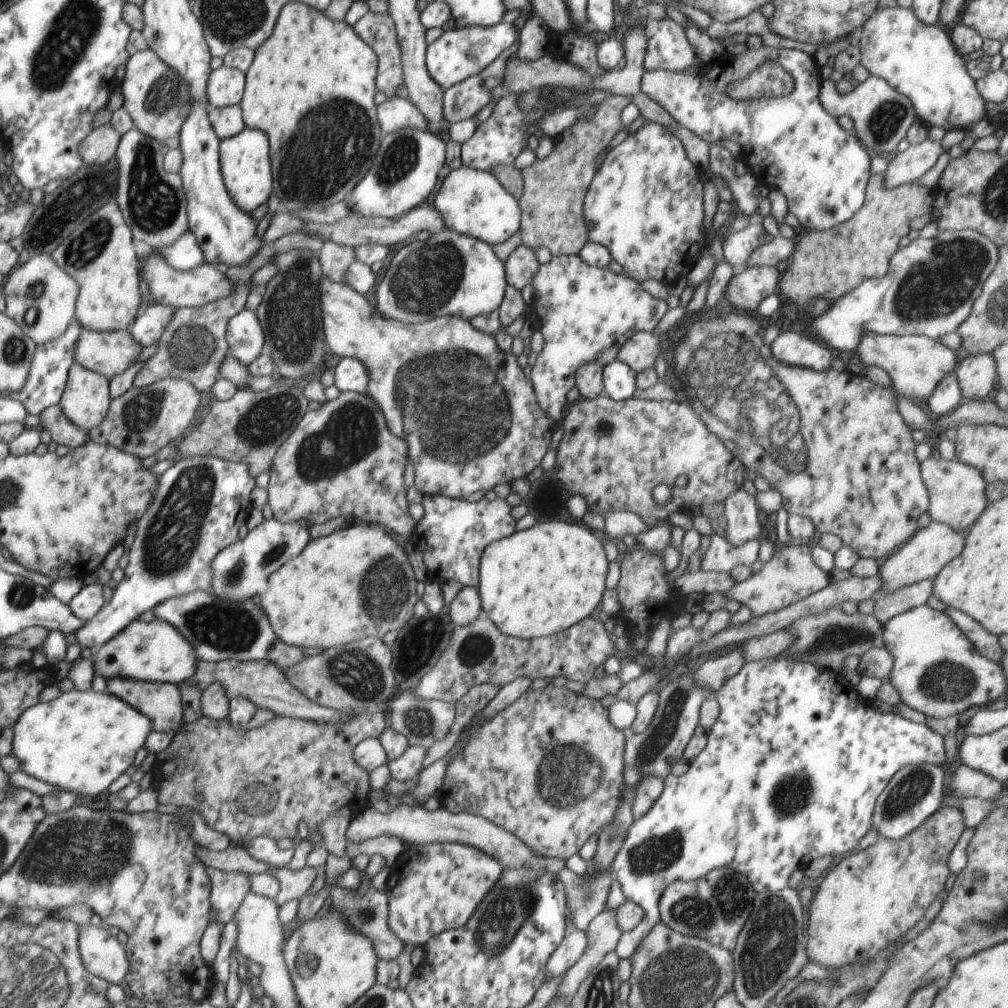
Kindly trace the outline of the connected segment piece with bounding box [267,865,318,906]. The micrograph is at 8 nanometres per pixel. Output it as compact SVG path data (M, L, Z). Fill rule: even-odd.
M305 866L302 870L293 871L287 867L272 867L268 869L270 875L276 877L280 883L280 892L275 902L278 906L291 899L306 898L307 891L312 887L318 876L318 866Z

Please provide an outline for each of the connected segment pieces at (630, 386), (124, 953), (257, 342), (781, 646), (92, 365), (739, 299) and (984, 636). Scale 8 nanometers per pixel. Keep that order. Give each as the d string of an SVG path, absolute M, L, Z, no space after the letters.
M621 361L603 368L604 393L614 401L632 399L637 389L637 373Z
M97 921L80 926L80 952L85 968L97 978L114 985L125 981L132 972L128 946L110 934Z
M242 310L228 322L226 342L229 352L247 368L264 353L264 338L257 314L252 310Z
M787 629L755 637L742 645L745 662L772 659L782 655L793 644L795 636Z
M81 328L74 363L112 379L138 358L142 344L128 330L99 332Z
M746 267L728 282L726 300L730 306L752 313L768 296L778 294L779 278L776 267Z
M952 608L946 609L947 616L958 626L958 629L970 640L973 648L993 662L1002 660L1003 650L999 643L999 637L993 636L987 632L976 620L967 616L960 610Z

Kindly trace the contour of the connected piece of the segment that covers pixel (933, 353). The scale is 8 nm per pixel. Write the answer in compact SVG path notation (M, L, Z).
M867 333L856 350L855 360L863 366L876 366L884 370L893 383L894 390L909 399L926 400L934 393L943 377L956 374L958 366L954 351L940 341L923 335L880 335Z

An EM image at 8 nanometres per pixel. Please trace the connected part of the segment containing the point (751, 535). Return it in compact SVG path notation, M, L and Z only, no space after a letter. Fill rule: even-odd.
M740 487L722 503L727 524L721 533L727 540L736 546L756 540L762 532L757 498Z

